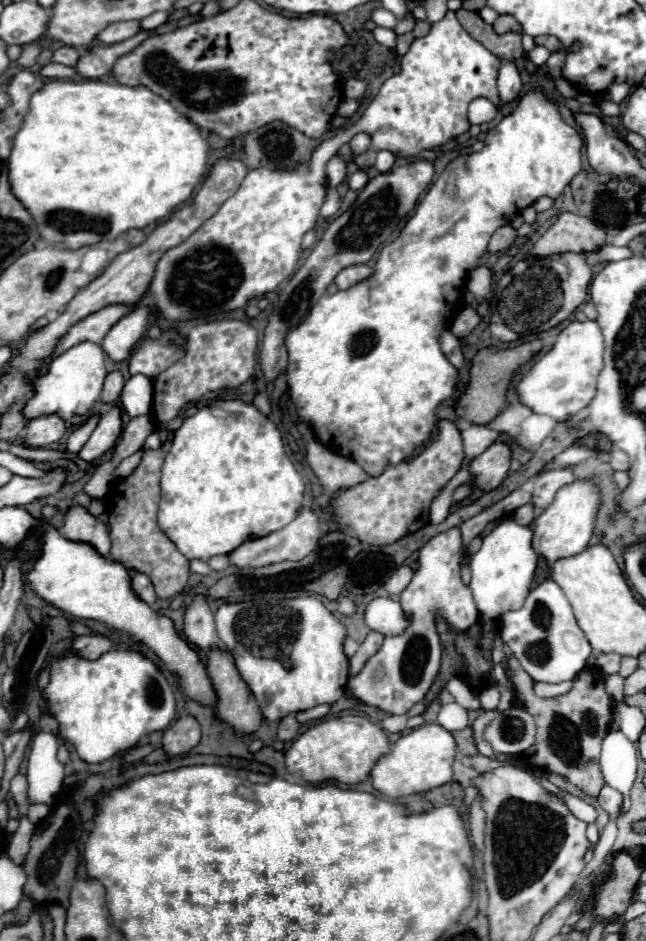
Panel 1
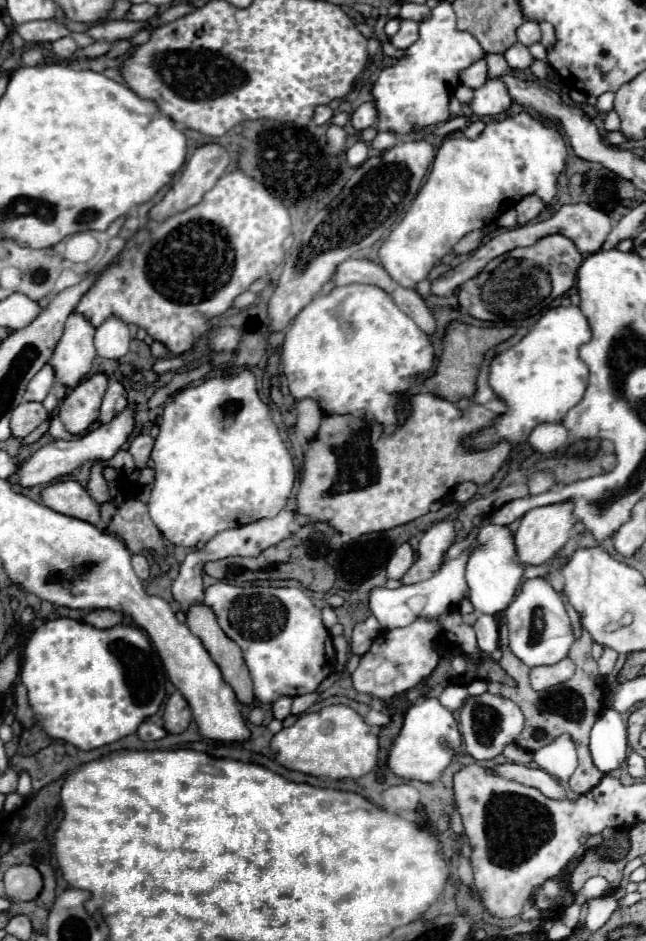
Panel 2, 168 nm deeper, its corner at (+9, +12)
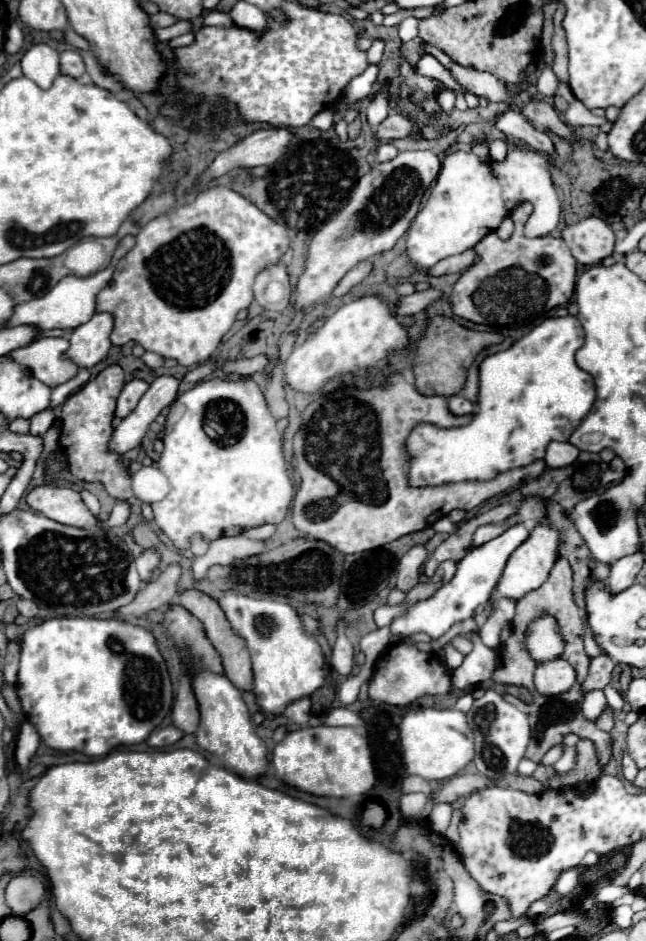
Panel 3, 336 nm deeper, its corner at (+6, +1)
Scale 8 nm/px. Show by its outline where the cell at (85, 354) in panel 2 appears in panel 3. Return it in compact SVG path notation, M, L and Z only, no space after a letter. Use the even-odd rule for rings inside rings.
M95 313L87 323L71 331L71 345L65 351L65 359L71 359L77 367L87 369L103 361L111 347L109 329L113 329L113 319L109 313Z

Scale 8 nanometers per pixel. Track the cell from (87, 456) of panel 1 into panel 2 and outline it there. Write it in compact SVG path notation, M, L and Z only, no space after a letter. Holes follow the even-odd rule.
M110 382L100 408L100 422L102 424L110 422L114 416L118 416L126 408L126 404L128 404L126 388L120 382Z

